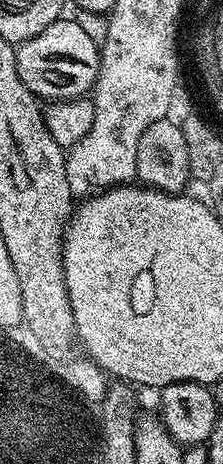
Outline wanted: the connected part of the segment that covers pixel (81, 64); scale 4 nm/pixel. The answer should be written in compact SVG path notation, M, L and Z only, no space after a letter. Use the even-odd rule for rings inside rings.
M64 16L49 24L45 32L37 32L37 36L18 43L17 76L21 76L21 84L40 100L60 102L66 98L82 98L92 93L99 75L99 47L79 21Z

